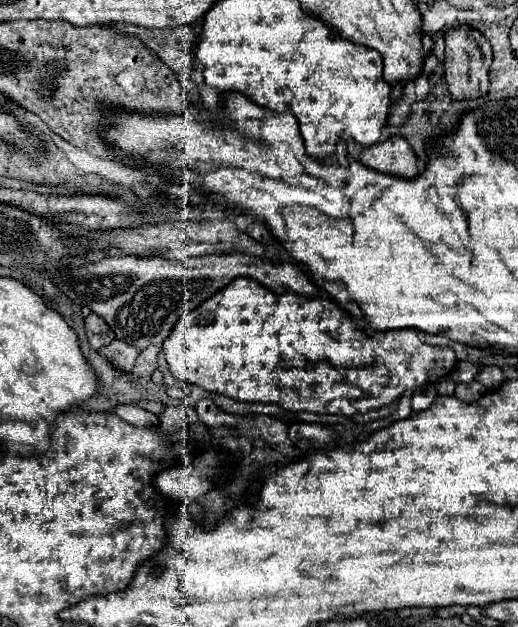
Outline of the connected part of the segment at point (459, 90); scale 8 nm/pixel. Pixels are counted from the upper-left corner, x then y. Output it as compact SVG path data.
M461 24L443 34L445 38L445 58L443 58L443 68L445 68L445 82L449 88L449 98L453 102L461 100L477 100L487 96L489 92L489 66L493 62L493 50L485 34L479 30Z

